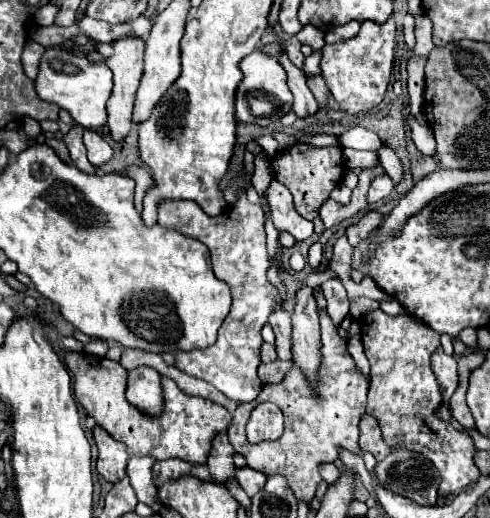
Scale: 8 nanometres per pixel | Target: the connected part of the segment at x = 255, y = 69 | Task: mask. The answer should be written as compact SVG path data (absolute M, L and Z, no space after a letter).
M254 50L252 54L248 54L240 62L240 66L242 66L242 72L244 72L244 80L240 82L238 92L236 92L236 120L238 122L254 122L256 120L256 116L250 112L250 102L248 102L248 98L252 94L258 94L260 98L264 98L264 96L270 94L270 100L274 100L274 114L268 116L270 120L278 120L280 116L284 116L286 112L292 110L294 96L292 96L292 92L290 92L290 88L286 84L286 72L284 72L282 64L278 62L278 58L268 56L262 50Z

